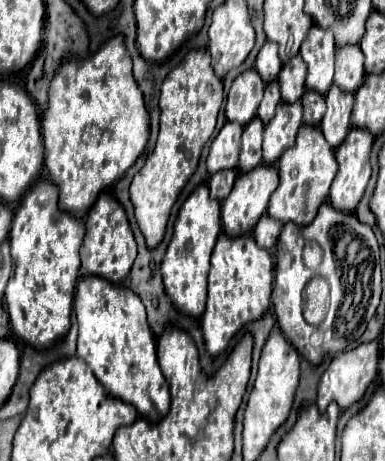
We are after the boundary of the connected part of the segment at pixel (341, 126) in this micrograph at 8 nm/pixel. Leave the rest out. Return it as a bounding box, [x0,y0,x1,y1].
[321,86,353,148]

